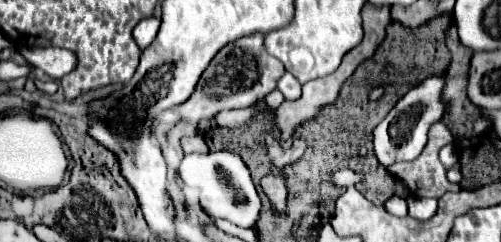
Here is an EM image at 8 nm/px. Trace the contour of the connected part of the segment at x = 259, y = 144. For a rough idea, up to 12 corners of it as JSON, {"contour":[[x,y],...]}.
{"contour":[[266,113],[240,129],[210,129],[210,151],[232,149],[252,181],[274,171],[266,155]]}

